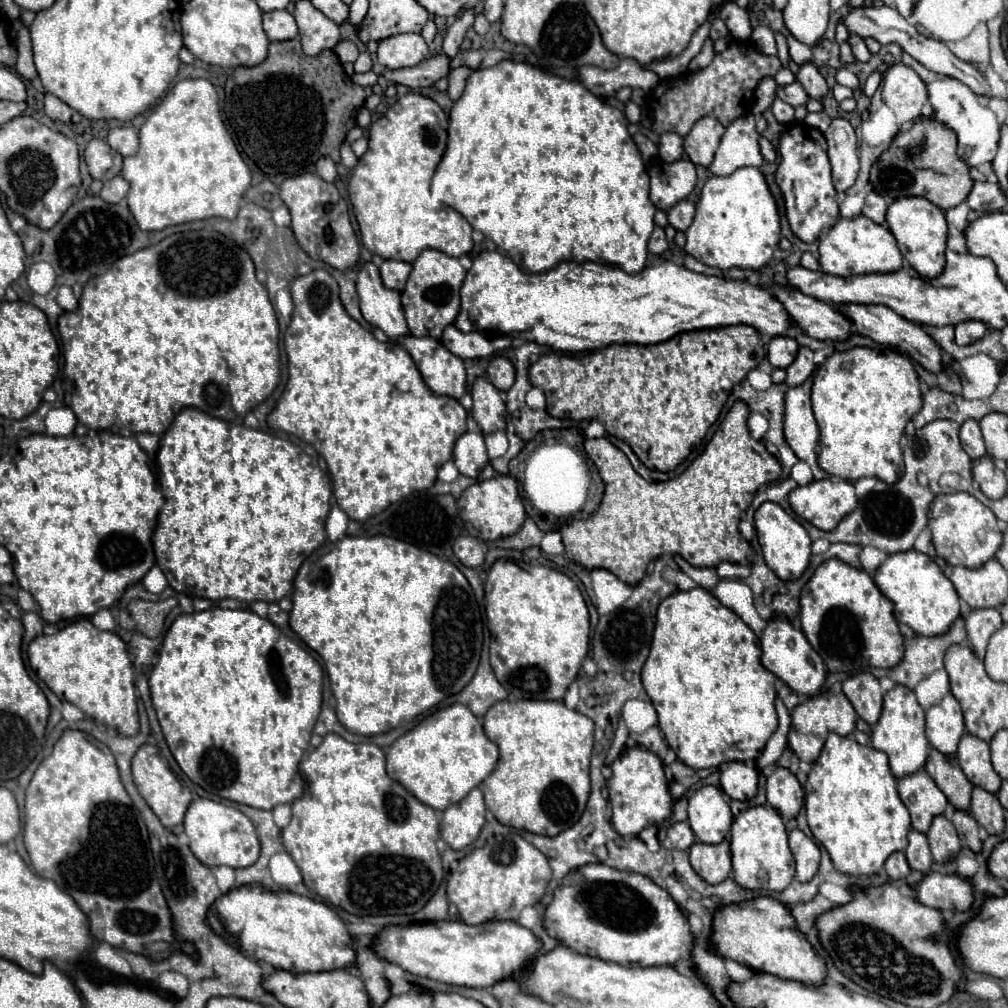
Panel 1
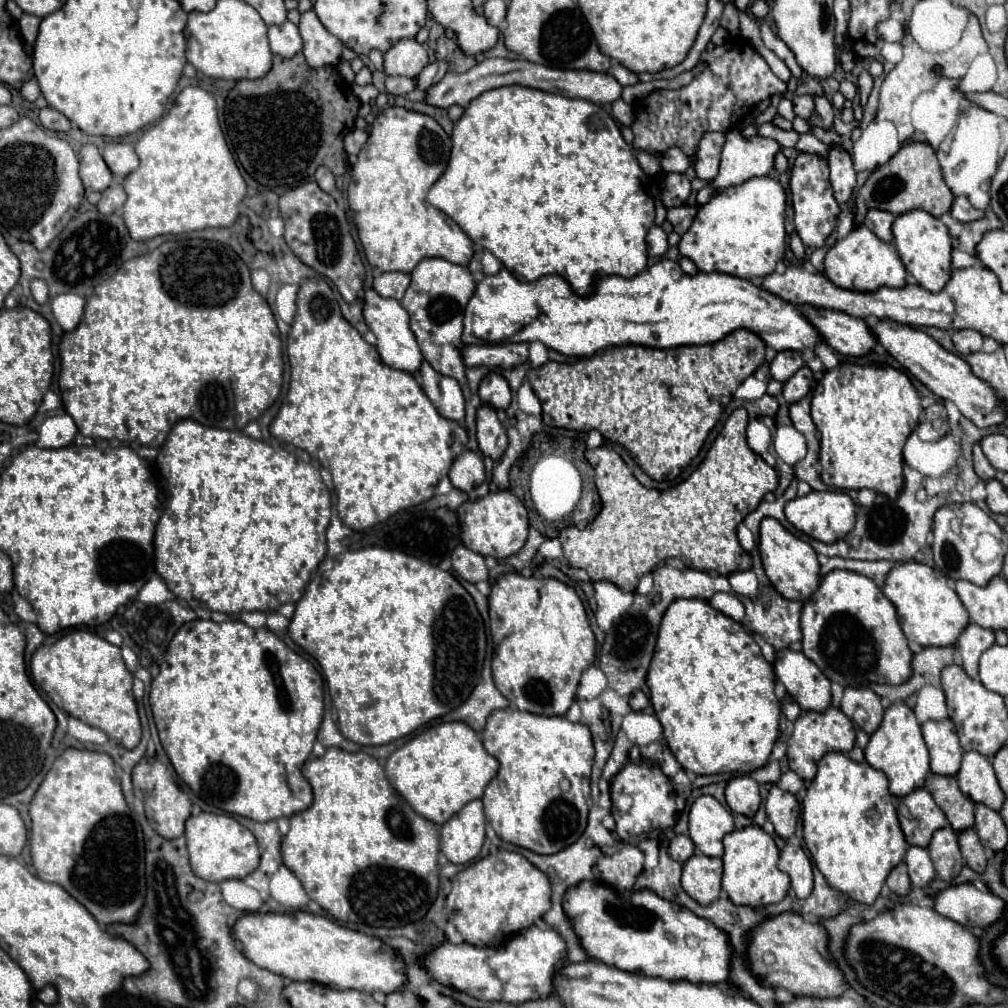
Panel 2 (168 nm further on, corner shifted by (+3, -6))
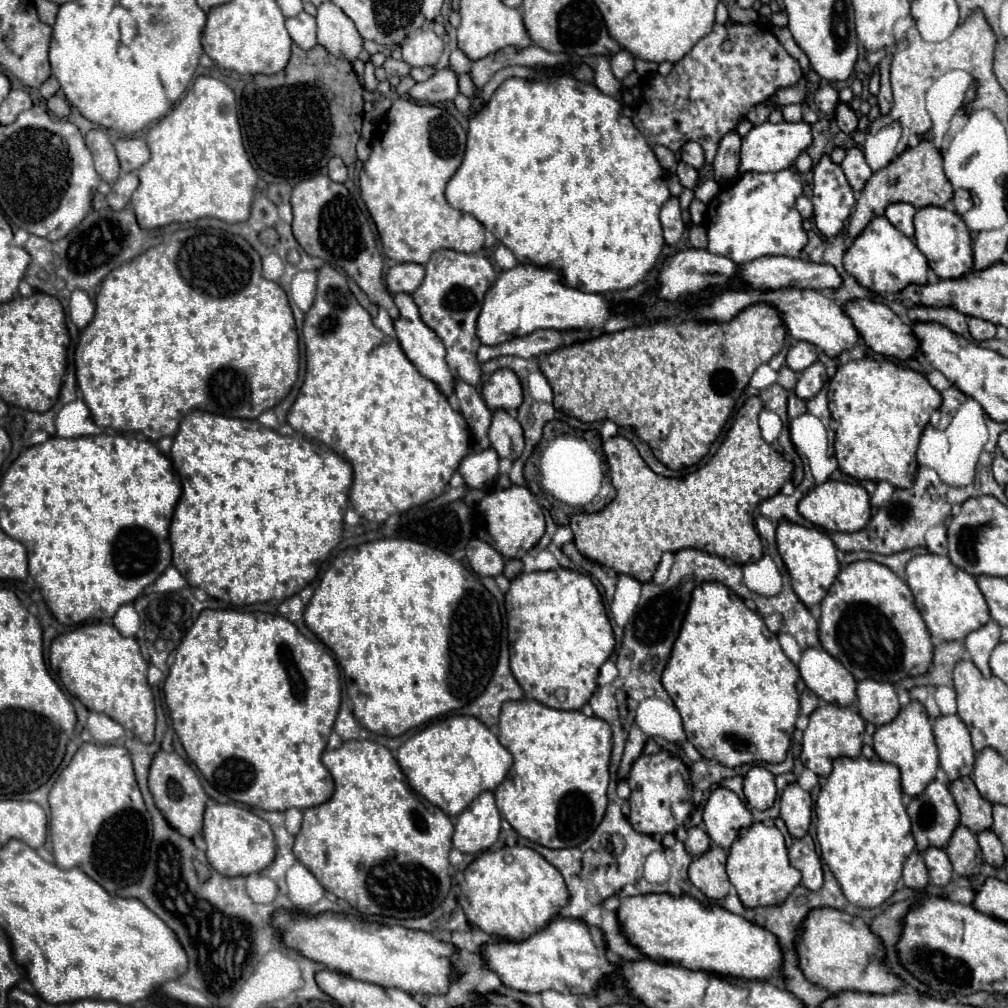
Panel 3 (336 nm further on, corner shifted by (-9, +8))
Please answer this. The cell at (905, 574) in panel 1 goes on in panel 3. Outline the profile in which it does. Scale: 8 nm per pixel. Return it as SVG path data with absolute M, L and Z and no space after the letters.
M918 554L906 566L906 584L910 586L916 608L922 614L930 634L944 642L964 640L968 632L980 628L990 620L986 600L976 584L976 578L956 568L948 556Z

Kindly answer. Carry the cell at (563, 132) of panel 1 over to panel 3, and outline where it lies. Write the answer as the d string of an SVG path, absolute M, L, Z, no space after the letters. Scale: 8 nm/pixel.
M536 76L536 78L504 80L498 86L498 90L492 94L488 104L470 118L464 160L446 186L446 200L450 202L450 206L462 212L468 212L476 220L480 220L482 226L496 236L496 240L500 240L506 248L514 252L518 262L560 270L568 286L578 288L582 292L594 292L594 294L628 290L630 286L642 282L648 276L648 272L654 268L664 246L658 214L662 204L668 198L670 198L670 192L664 180L664 170L658 164L658 158L652 152L652 148L646 144L644 136L638 132L632 120L622 114L622 104L614 96L602 94L592 82L578 82L572 76L552 76L552 78Z

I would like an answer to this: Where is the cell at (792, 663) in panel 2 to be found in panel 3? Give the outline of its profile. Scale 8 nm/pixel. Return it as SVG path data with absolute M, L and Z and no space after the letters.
M806 648L798 664L804 684L828 704L850 706L856 698L854 676L824 648Z

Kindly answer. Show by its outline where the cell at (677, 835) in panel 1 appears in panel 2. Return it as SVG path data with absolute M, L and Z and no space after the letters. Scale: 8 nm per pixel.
M678 834L678 836L674 836L674 840L670 842L670 856L676 860L676 862L680 862L680 864L684 864L694 852L696 852L696 846L694 846L694 842L688 838L688 836L684 836L684 834Z

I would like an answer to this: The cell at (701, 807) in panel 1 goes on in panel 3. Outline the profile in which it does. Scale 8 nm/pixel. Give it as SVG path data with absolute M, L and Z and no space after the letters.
M716 788L704 806L704 824L712 842L728 850L736 840L738 830L752 824L752 816L732 790Z

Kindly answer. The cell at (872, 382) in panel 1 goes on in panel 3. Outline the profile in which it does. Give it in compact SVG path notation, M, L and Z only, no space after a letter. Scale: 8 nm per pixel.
M862 358L838 366L836 376L828 384L828 408L838 424L836 440L834 440L838 468L856 480L872 480L872 482L886 480L896 488L910 488L918 470L916 448L918 448L920 434L928 424L930 414L940 404L942 404L942 396L936 388L930 386L926 376L922 376L912 368L898 366L888 358L882 360Z

